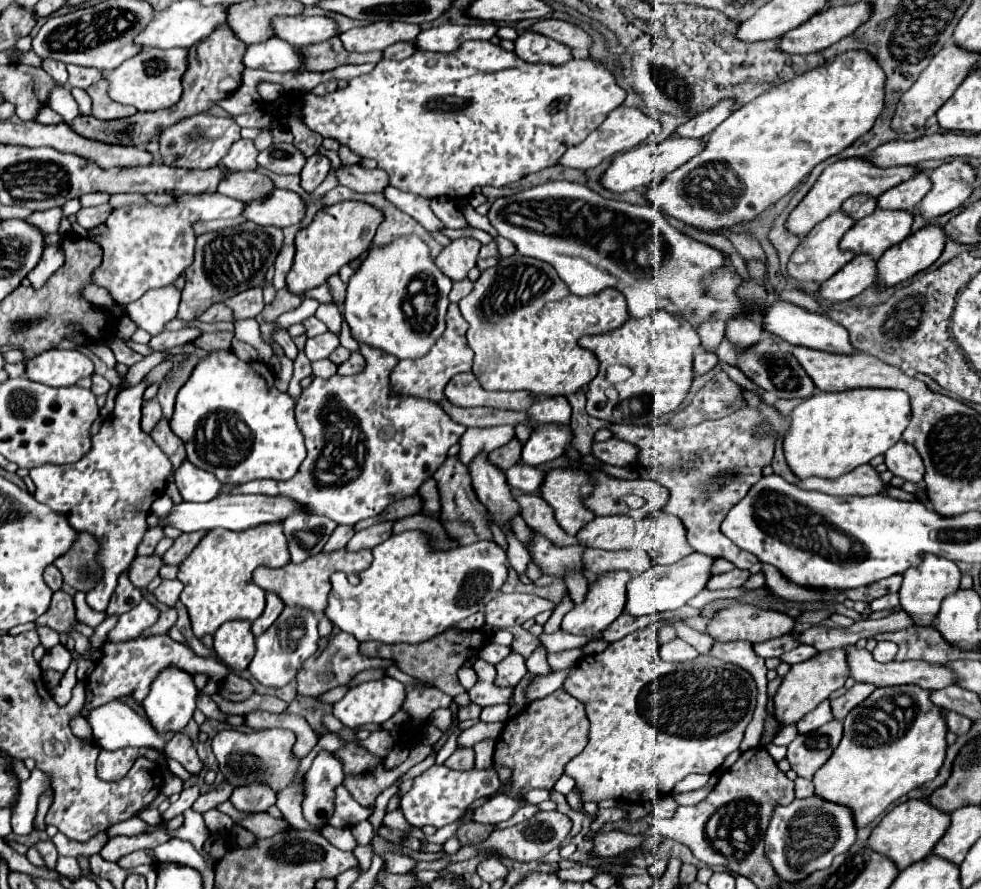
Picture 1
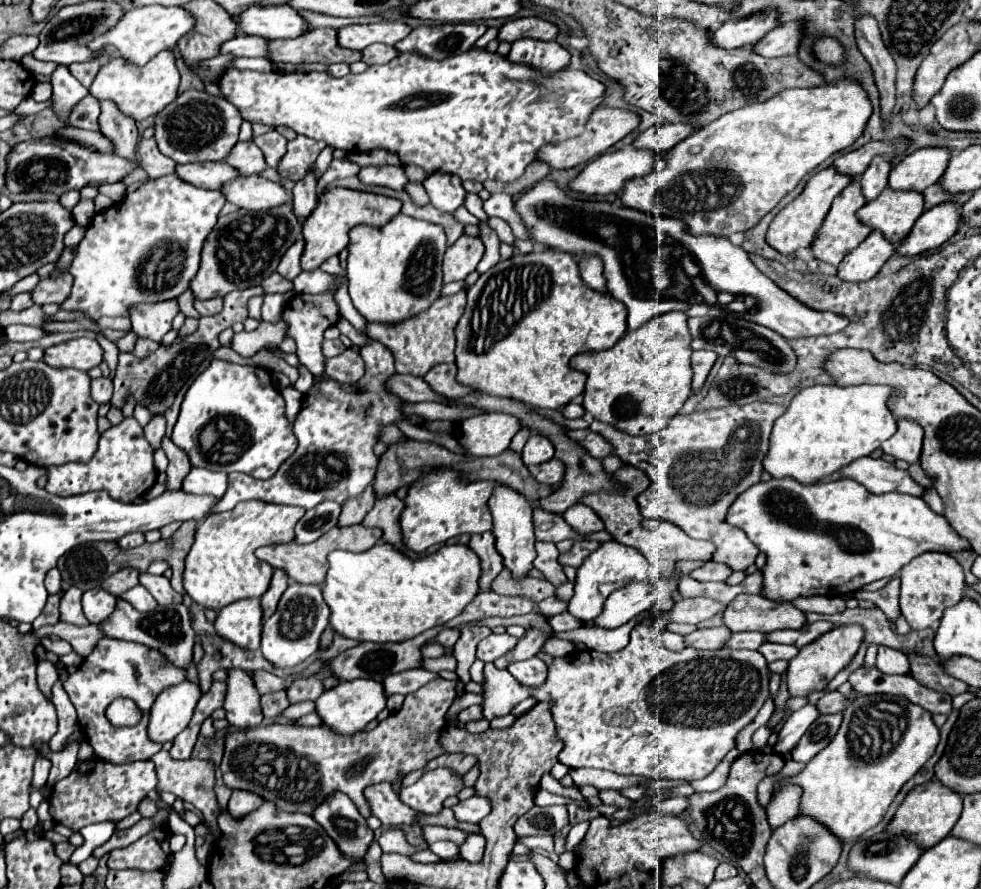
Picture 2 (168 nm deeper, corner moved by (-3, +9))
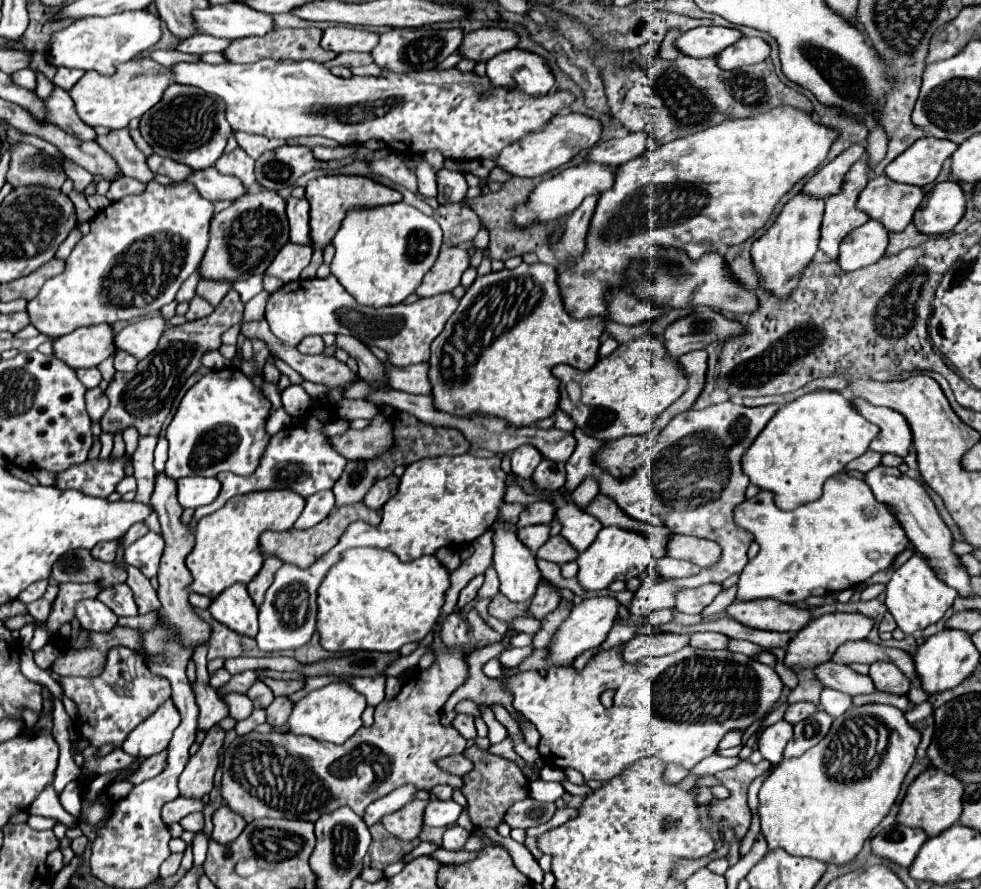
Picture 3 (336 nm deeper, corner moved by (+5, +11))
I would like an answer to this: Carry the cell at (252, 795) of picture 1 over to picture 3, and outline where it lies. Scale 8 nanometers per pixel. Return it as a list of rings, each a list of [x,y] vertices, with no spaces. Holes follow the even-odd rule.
[[[222,804],[216,812],[214,812],[214,832],[212,838],[220,844],[228,844],[232,842],[246,826],[244,818],[240,814],[234,814],[234,810],[228,804]]]

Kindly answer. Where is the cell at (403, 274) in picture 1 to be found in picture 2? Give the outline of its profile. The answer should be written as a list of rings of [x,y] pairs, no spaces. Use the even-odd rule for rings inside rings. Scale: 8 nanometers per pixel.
[[[404,214],[382,228],[356,226],[348,242],[348,292],[356,310],[372,322],[402,322],[424,312],[442,288],[442,256],[446,252],[444,228]]]

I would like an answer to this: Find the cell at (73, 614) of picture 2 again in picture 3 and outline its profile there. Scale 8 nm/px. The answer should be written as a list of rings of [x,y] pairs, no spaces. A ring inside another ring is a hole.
[[[50,584],[48,590],[46,590],[46,594],[40,600],[28,604],[30,616],[34,620],[38,620],[38,622],[46,622],[48,616],[50,616],[50,610],[52,610],[52,604],[54,604],[56,596],[58,596],[58,584]]]

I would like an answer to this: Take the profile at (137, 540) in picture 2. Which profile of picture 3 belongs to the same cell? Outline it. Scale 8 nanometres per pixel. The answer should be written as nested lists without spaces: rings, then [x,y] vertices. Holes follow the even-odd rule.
[[[118,540],[116,542],[100,542],[100,546],[92,548],[92,556],[96,556],[98,560],[104,560],[104,562],[112,562],[112,560],[116,560],[118,546],[120,546]]]

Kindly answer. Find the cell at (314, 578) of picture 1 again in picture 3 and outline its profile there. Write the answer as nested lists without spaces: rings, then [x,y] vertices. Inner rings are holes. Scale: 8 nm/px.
[[[358,502],[358,506],[344,506],[344,510],[332,510],[332,514],[324,522],[320,522],[314,528],[308,528],[308,530],[290,528],[286,532],[264,532],[260,536],[260,550],[262,550],[264,556],[276,556],[284,564],[294,564],[298,568],[310,568],[318,558],[322,558],[328,550],[332,550],[338,544],[340,536],[356,520],[364,520],[366,524],[378,526],[380,514],[376,510],[368,510],[362,502]]]

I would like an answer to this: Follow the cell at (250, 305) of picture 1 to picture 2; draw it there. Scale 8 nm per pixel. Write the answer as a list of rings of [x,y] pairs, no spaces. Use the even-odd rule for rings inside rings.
[[[260,286],[254,288],[246,288],[246,290],[236,290],[230,292],[228,296],[224,296],[224,310],[216,316],[204,316],[198,320],[198,330],[188,334],[188,336],[178,336],[170,346],[160,344],[160,348],[146,360],[136,360],[130,352],[128,354],[120,354],[118,356],[118,366],[116,366],[116,374],[114,374],[114,396],[110,400],[112,408],[122,408],[128,400],[128,396],[132,396],[136,400],[136,404],[146,406],[150,410],[152,416],[164,414],[172,404],[174,398],[178,394],[178,390],[184,386],[184,382],[188,382],[190,376],[196,374],[198,366],[216,350],[220,348],[218,342],[218,334],[226,328],[232,328],[232,324],[236,322],[244,322],[248,318],[248,310],[246,310],[246,302],[250,296],[262,294]]]

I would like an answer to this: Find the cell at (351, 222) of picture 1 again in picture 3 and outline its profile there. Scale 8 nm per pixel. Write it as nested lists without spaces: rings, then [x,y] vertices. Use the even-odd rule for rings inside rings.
[[[322,176],[322,178],[308,182],[306,200],[310,202],[310,238],[312,238],[314,246],[324,248],[332,242],[332,238],[338,232],[340,222],[346,218],[348,210],[396,204],[402,200],[402,194],[396,190],[390,190],[382,184],[376,184],[370,178],[362,178],[362,176]]]

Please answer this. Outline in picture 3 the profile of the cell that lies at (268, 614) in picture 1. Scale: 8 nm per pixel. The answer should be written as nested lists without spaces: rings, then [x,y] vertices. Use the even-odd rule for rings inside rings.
[[[266,558],[260,574],[252,582],[248,582],[246,588],[248,588],[248,594],[256,606],[260,606],[264,602],[264,594],[266,594],[268,586],[272,584],[272,578],[280,566],[282,566],[282,562],[278,558]]]

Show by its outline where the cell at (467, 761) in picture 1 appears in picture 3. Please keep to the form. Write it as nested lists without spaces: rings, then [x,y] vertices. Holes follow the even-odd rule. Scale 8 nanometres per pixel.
[[[458,754],[458,756],[448,756],[448,758],[440,758],[436,764],[438,764],[444,772],[454,774],[454,776],[464,776],[464,774],[468,774],[468,772],[472,770],[472,762],[470,762],[468,758],[464,758],[462,754]]]

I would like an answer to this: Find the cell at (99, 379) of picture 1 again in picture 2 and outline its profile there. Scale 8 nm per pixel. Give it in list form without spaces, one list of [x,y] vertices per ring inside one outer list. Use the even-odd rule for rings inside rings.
[[[104,376],[92,380],[92,398],[96,404],[108,404],[112,398],[112,380]]]

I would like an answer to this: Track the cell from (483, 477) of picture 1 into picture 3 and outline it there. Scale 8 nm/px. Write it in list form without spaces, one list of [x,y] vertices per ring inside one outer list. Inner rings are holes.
[[[496,518],[494,524],[490,526],[490,530],[494,532],[494,568],[498,572],[498,578],[500,578],[500,592],[510,598],[512,602],[524,602],[528,598],[534,596],[536,588],[538,588],[538,582],[540,582],[540,570],[538,570],[538,564],[536,564],[536,556],[528,550],[528,546],[524,546],[518,538],[518,528],[516,524],[508,522],[508,520],[502,520],[502,518]]]

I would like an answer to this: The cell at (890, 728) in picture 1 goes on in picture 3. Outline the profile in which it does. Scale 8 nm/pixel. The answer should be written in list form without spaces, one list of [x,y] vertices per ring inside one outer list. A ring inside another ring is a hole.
[[[864,704],[850,706],[838,716],[830,732],[816,744],[808,754],[782,760],[780,766],[764,780],[760,788],[758,814],[762,820],[762,834],[766,836],[768,848],[784,848],[788,854],[810,856],[826,864],[846,864],[870,838],[870,832],[890,812],[904,776],[908,774],[916,748],[920,744],[920,732],[906,720],[904,712],[888,704]]]

